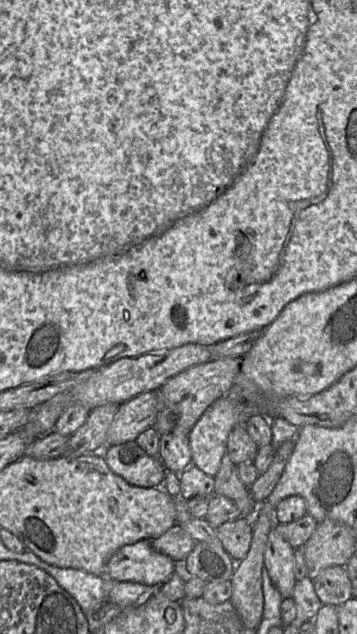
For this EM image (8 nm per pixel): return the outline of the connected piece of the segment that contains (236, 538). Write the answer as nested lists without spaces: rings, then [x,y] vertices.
[[[239,517],[216,528],[217,537],[234,561],[240,561],[249,551],[253,526],[252,519]]]

